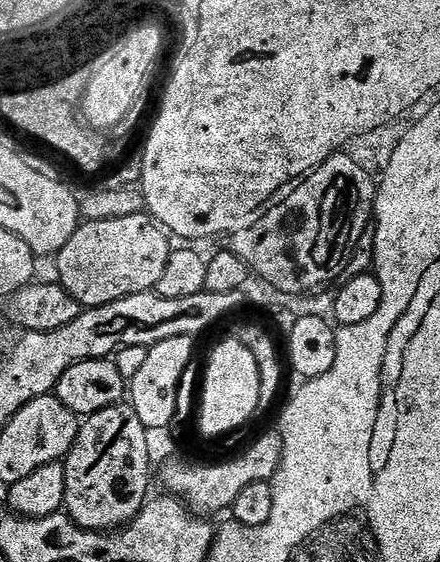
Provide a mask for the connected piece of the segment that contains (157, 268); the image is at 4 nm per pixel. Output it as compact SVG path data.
M146 212L128 214L124 218L108 218L107 220L87 220L79 223L78 229L68 238L68 242L56 254L59 264L59 280L64 290L80 302L83 309L99 308L105 304L116 302L120 298L128 298L132 294L140 294L157 289L160 274L164 274L164 266L168 266L168 258L172 251L171 237L160 227L157 220Z

